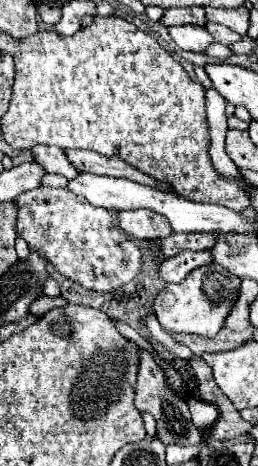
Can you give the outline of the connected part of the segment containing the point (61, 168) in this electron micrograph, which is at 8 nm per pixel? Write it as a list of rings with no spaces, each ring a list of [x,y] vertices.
[[[38,144],[32,150],[32,158],[34,162],[38,162],[46,172],[54,172],[54,174],[62,174],[66,178],[76,176],[76,168],[72,168],[70,160],[64,156],[64,152],[56,146],[44,146]]]

